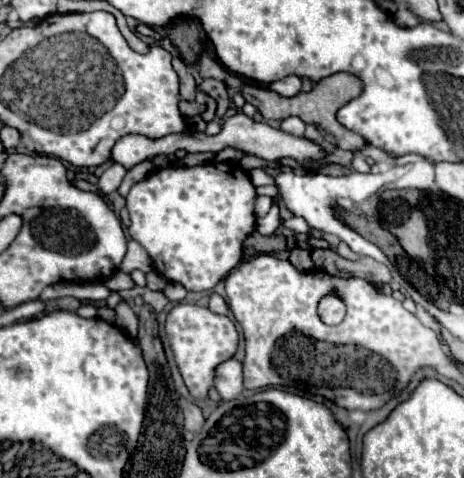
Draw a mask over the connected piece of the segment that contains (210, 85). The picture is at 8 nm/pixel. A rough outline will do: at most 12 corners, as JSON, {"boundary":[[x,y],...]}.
{"boundary":[[206,79],[198,91],[216,101],[216,119],[222,119],[228,109],[224,83]]}

